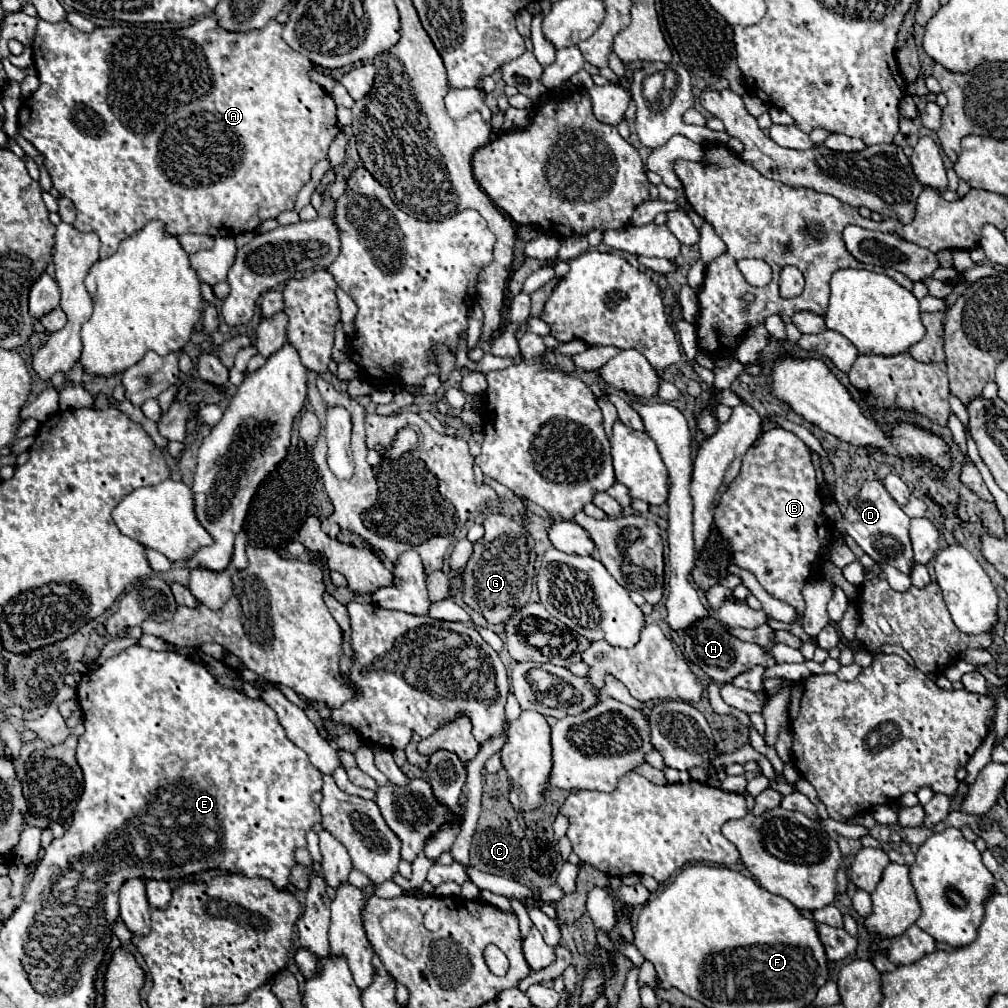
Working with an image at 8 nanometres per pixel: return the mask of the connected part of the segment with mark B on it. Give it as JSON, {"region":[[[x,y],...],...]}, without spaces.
{"region":[[[767,430],[747,450],[743,470],[715,508],[715,526],[731,546],[733,564],[753,572],[771,596],[803,614],[801,588],[821,562],[819,550],[831,546],[833,536],[831,522],[823,514],[811,450],[793,432]]]}

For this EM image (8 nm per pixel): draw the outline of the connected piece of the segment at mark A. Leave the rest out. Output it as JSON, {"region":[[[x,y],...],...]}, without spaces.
{"region":[[[207,16],[193,26],[177,30],[151,30],[145,26],[109,26],[97,28],[87,34],[73,28],[69,22],[45,22],[39,20],[33,38],[33,62],[39,74],[41,86],[35,94],[23,100],[19,110],[21,134],[45,154],[45,168],[53,180],[53,186],[61,196],[73,200],[77,208],[75,228],[81,232],[97,232],[101,238],[101,258],[109,258],[117,252],[121,240],[143,228],[151,220],[161,220],[167,232],[173,236],[181,234],[207,234],[207,236],[237,236],[253,232],[261,222],[277,218],[281,212],[293,210],[299,190],[311,180],[311,170],[319,160],[327,158],[327,150],[335,136],[341,132],[333,98],[309,78],[313,64],[303,54],[297,54],[283,38],[283,24],[269,20],[263,30],[249,32],[227,32],[219,26],[215,16]]]}

